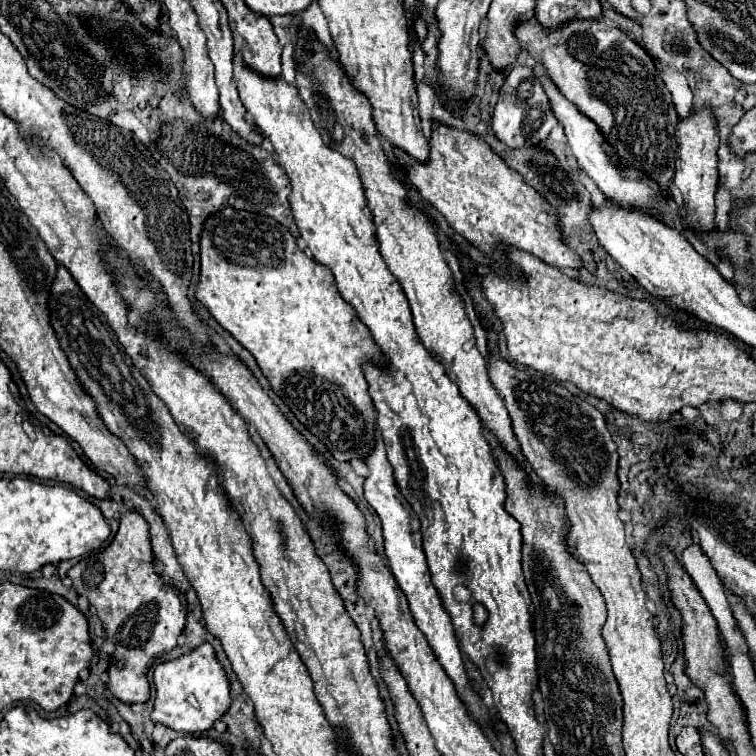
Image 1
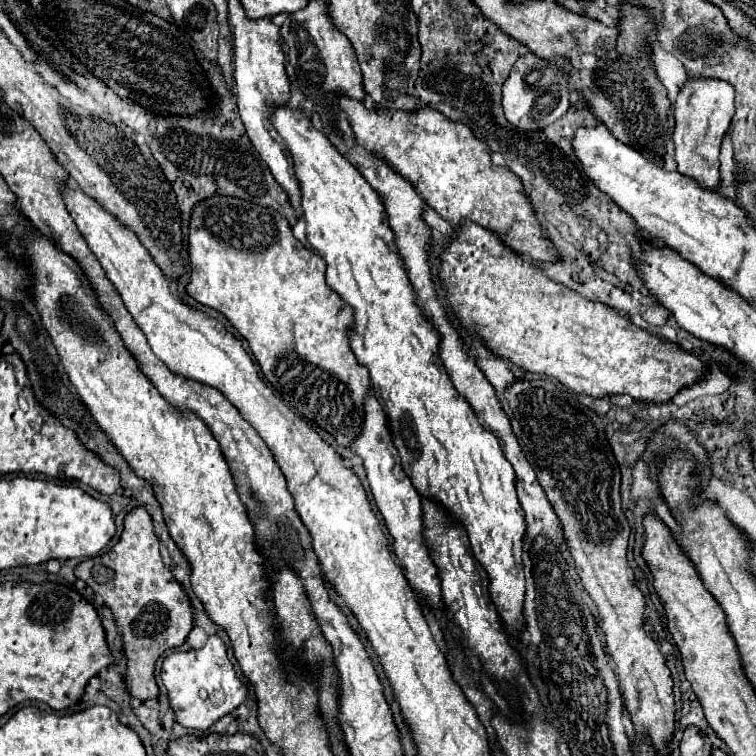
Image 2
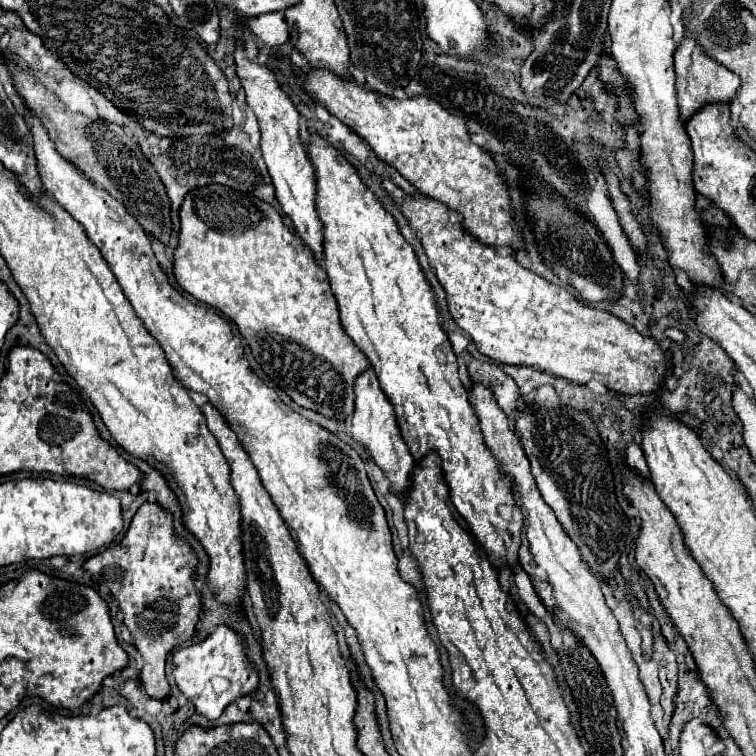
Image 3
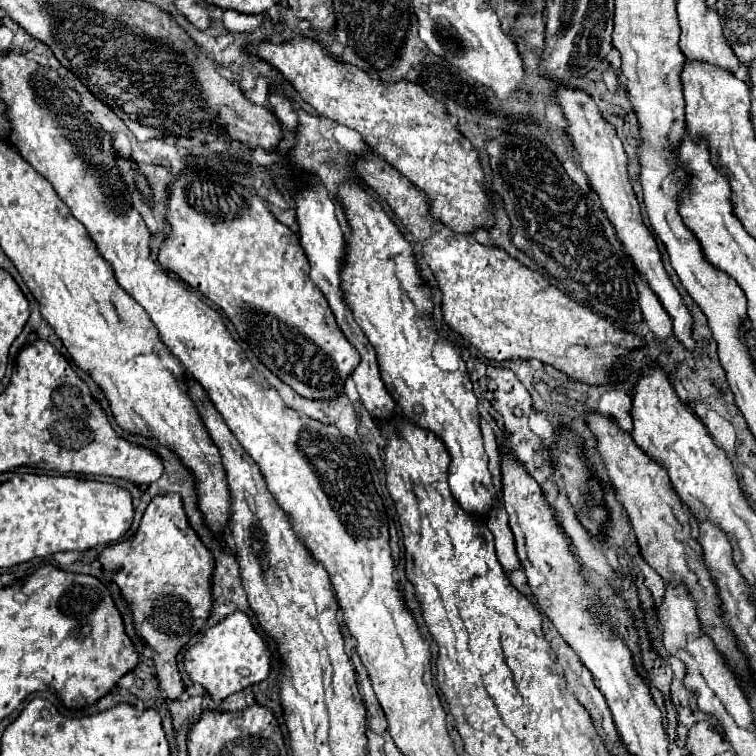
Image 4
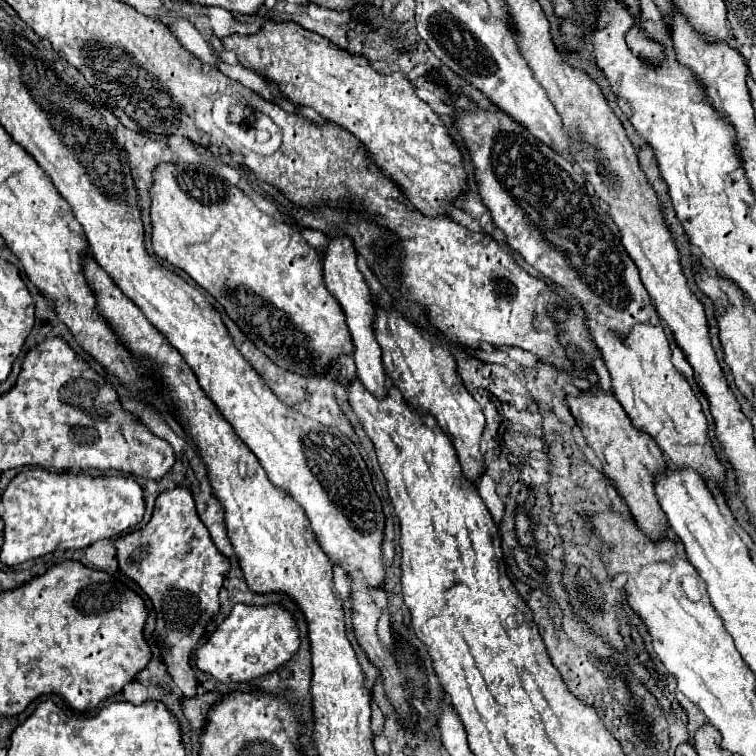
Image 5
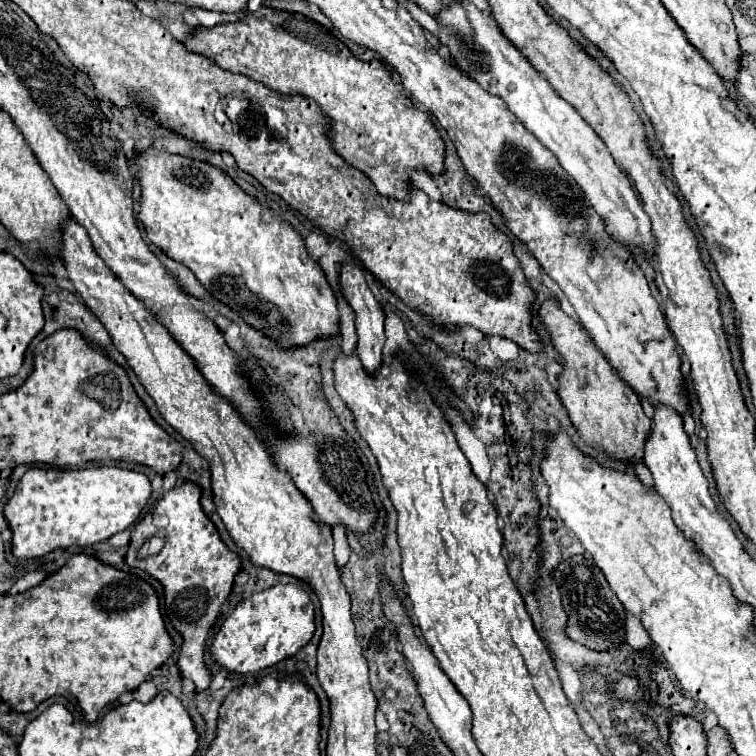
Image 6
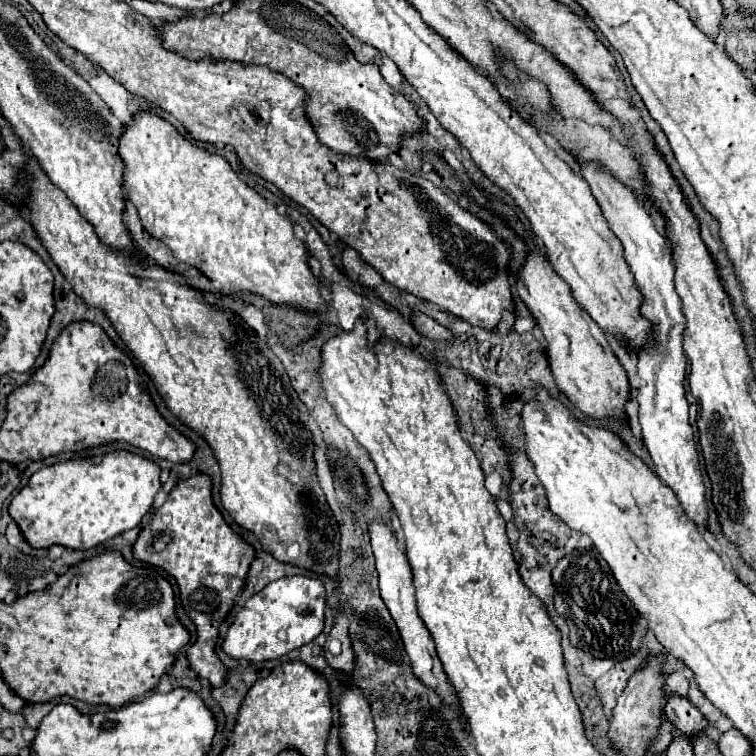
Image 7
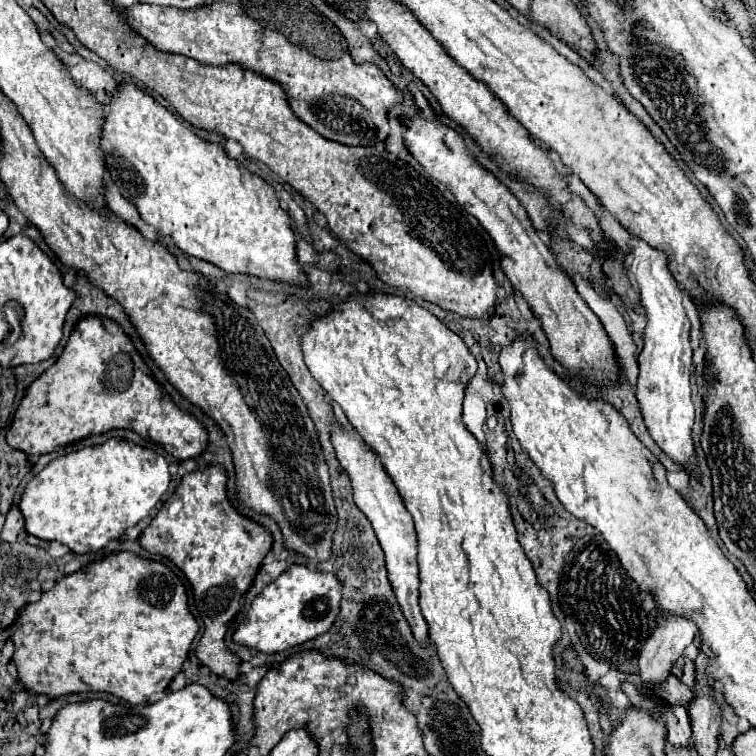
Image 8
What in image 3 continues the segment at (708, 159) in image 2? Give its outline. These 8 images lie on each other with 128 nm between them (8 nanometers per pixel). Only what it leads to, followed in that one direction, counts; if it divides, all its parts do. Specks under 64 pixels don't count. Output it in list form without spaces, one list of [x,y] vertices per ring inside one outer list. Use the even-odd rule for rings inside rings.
[[[688,30],[682,36],[680,46],[674,54],[674,62],[676,62],[674,66],[676,66],[676,76],[678,76],[678,104],[680,104],[680,112],[684,120],[688,120],[690,112],[700,108],[700,104],[708,104],[708,100],[724,100],[724,98],[732,100],[736,96],[736,90],[740,86],[738,74],[734,74],[732,70],[728,70],[726,66],[710,58],[704,52],[704,48],[698,44],[694,32]]]

